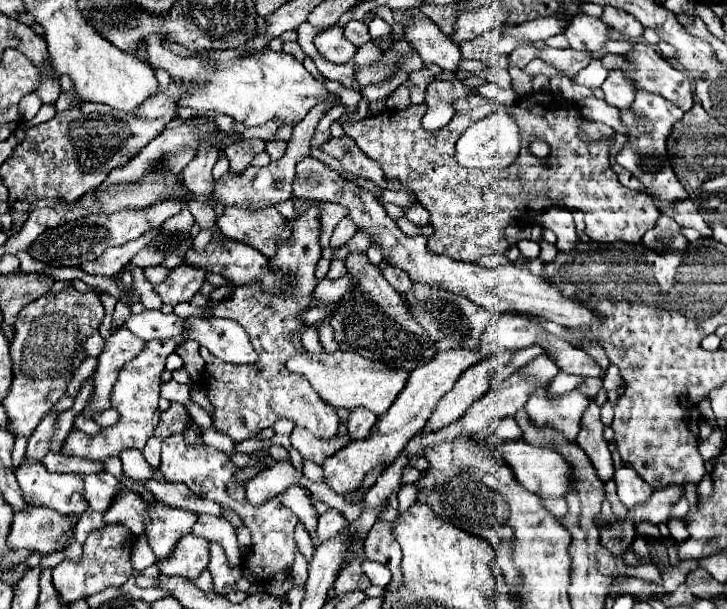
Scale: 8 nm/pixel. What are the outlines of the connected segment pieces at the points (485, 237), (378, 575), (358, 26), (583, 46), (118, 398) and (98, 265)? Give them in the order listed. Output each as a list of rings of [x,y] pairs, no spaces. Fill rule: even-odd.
[[[532,92],[520,98],[514,106],[514,118],[520,122],[522,140],[540,138],[550,144],[548,160],[538,160],[534,154],[520,154],[504,170],[472,170],[464,168],[454,158],[458,136],[472,122],[488,116],[498,103],[482,96],[466,96],[454,102],[454,118],[442,130],[428,132],[420,120],[428,106],[408,106],[406,110],[382,110],[362,122],[344,122],[342,128],[352,136],[360,150],[380,162],[386,178],[398,178],[410,186],[418,202],[430,212],[434,234],[428,238],[432,254],[446,254],[460,262],[478,262],[482,256],[506,252],[508,240],[504,230],[518,218],[534,218],[552,206],[566,210],[582,210],[586,214],[586,234],[600,244],[628,242],[638,244],[642,234],[654,226],[660,216],[654,200],[648,194],[630,192],[620,186],[608,162],[610,140],[596,144],[580,138],[580,124],[588,122],[574,102],[568,102],[556,92]]]
[[[366,560],[364,564],[362,564],[362,568],[364,568],[364,572],[366,572],[366,576],[372,580],[372,584],[376,584],[376,586],[386,586],[388,582],[390,582],[390,570],[386,568],[386,566],[382,566],[382,564],[378,564],[378,562],[372,562],[372,560]]]
[[[350,20],[344,26],[344,36],[354,44],[354,46],[362,46],[366,42],[370,42],[370,34],[368,34],[368,26],[360,20]]]
[[[574,14],[566,38],[570,42],[570,48],[574,50],[600,50],[610,40],[610,26],[604,24],[600,18],[592,18],[586,14]]]
[[[182,338],[166,340],[166,342],[162,342],[162,340],[146,342],[144,350],[120,370],[118,380],[114,384],[112,408],[116,408],[120,412],[118,424],[114,424],[110,428],[104,428],[96,436],[88,436],[80,430],[72,430],[68,434],[64,446],[62,446],[62,454],[90,458],[90,460],[102,460],[102,458],[108,458],[108,456],[116,456],[116,454],[120,454],[120,450],[130,448],[130,446],[142,450],[146,440],[150,438],[150,434],[154,434],[154,430],[158,426],[158,418],[160,418],[160,410],[158,410],[160,384],[162,384],[160,382],[160,372],[164,370],[166,356],[172,354],[180,342],[182,342]]]
[[[150,230],[146,234],[142,234],[142,238],[128,242],[126,246],[118,246],[118,248],[110,248],[106,250],[100,258],[82,264],[82,270],[86,270],[88,274],[104,274],[104,276],[116,276],[124,270],[124,266],[130,262],[130,258],[142,250],[146,244],[150,244],[156,238],[158,230]]]

